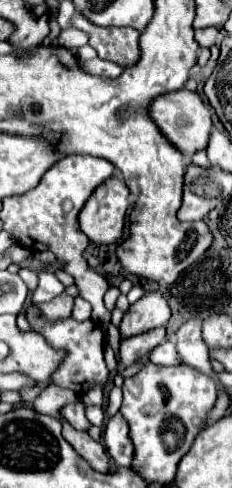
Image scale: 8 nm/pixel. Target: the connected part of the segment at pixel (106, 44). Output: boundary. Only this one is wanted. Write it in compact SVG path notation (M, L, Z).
M131 27L125 29L99 29L105 31L97 33L97 55L101 59L131 65L139 57L139 33Z

